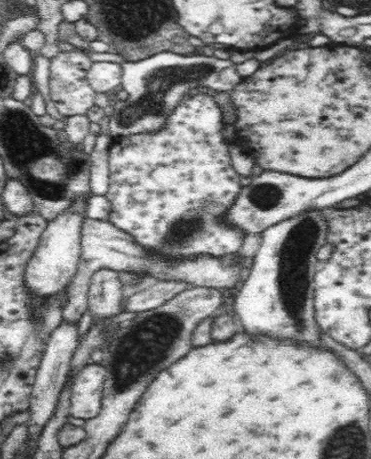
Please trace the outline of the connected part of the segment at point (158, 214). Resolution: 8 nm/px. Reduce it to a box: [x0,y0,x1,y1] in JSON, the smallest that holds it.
[103,90,248,266]

